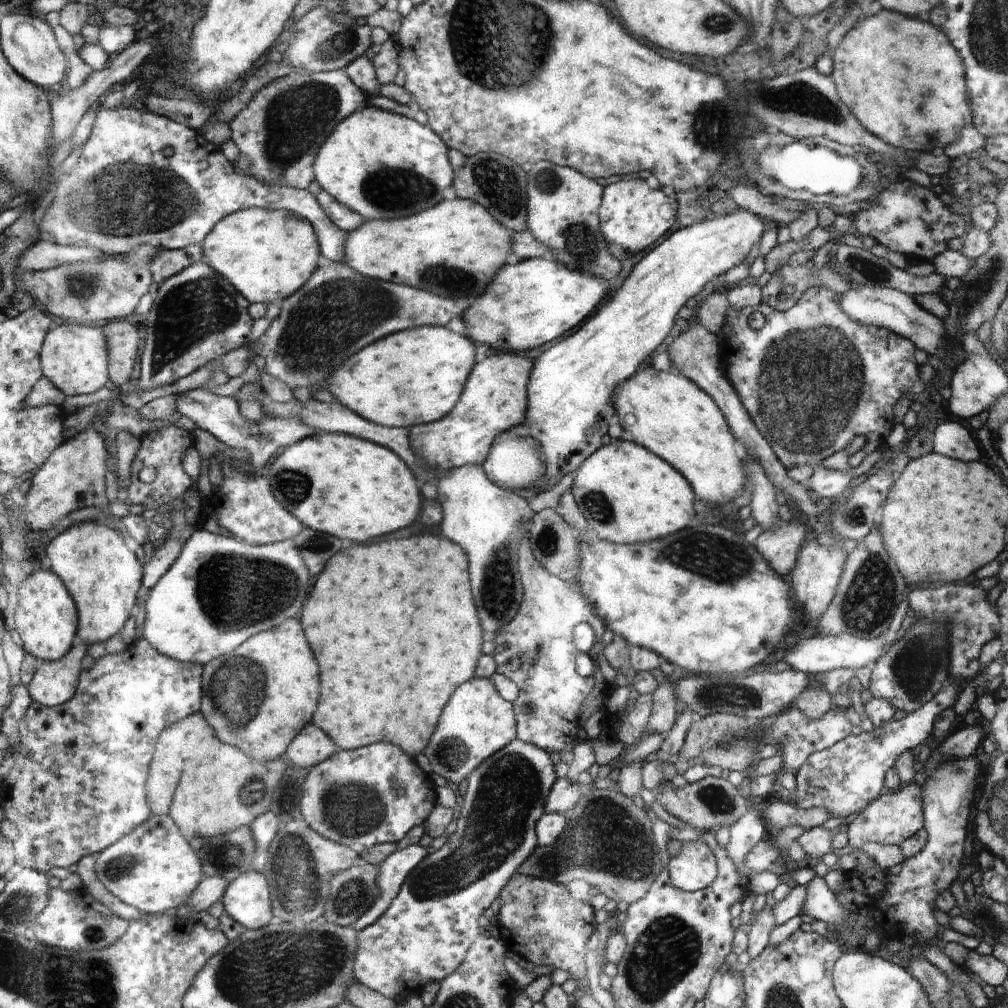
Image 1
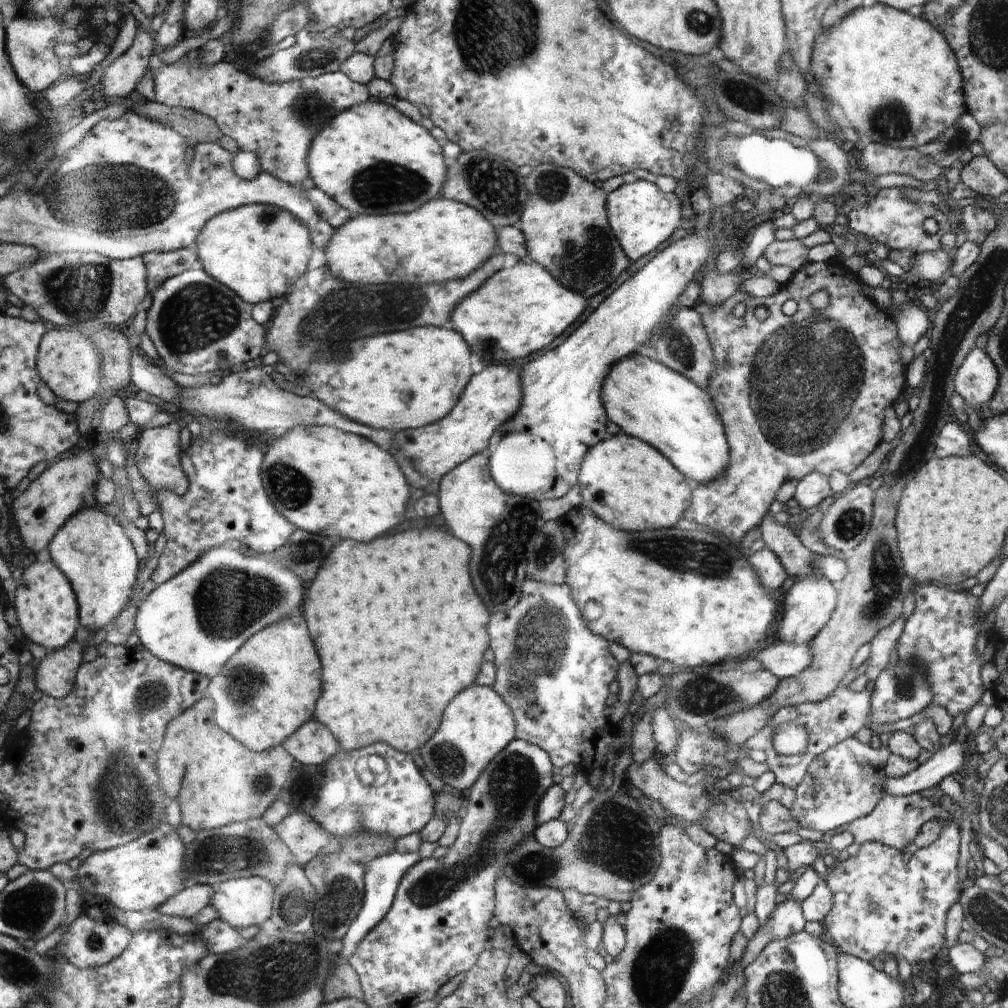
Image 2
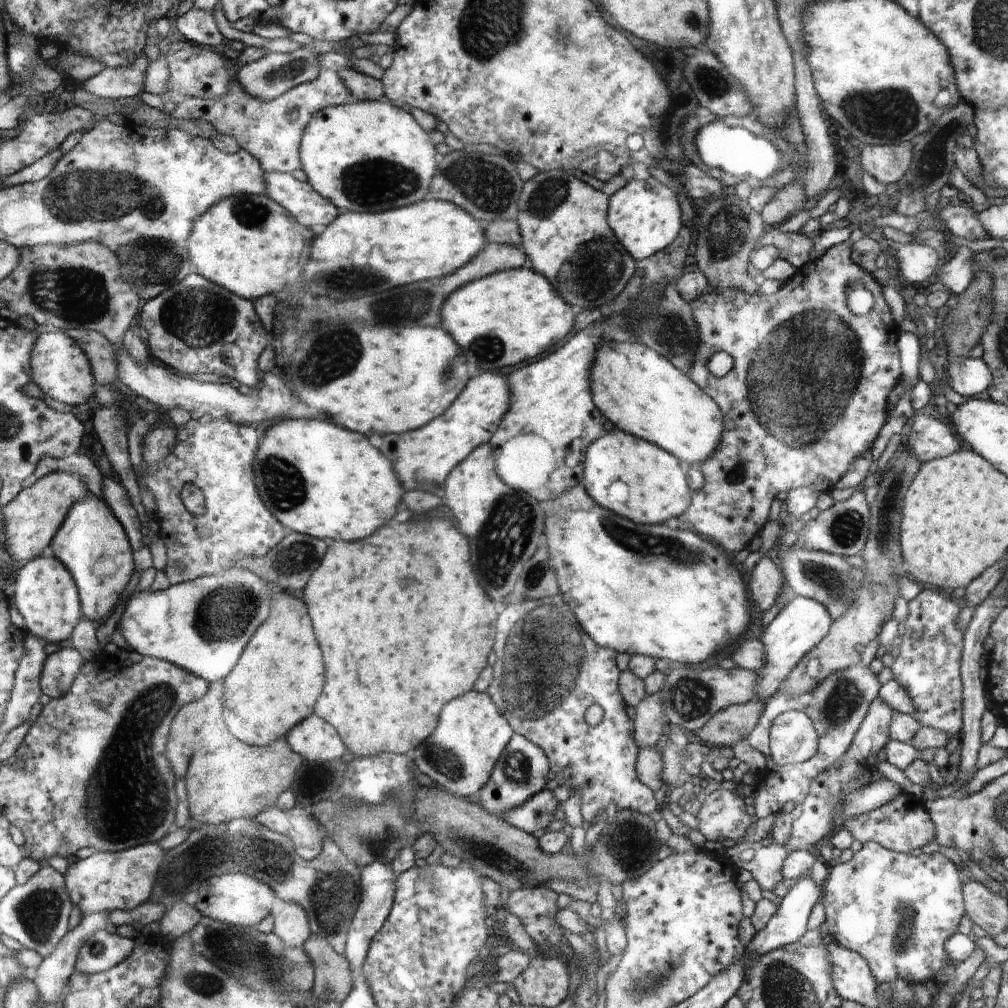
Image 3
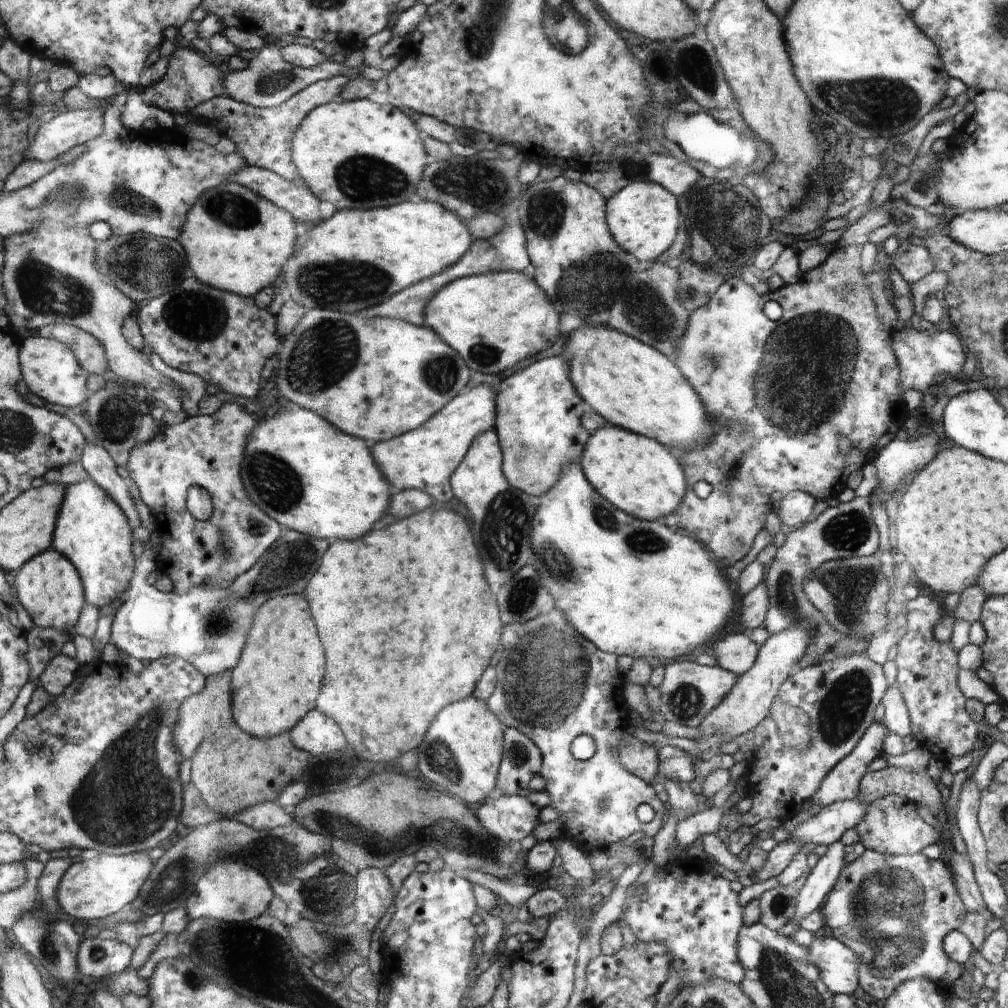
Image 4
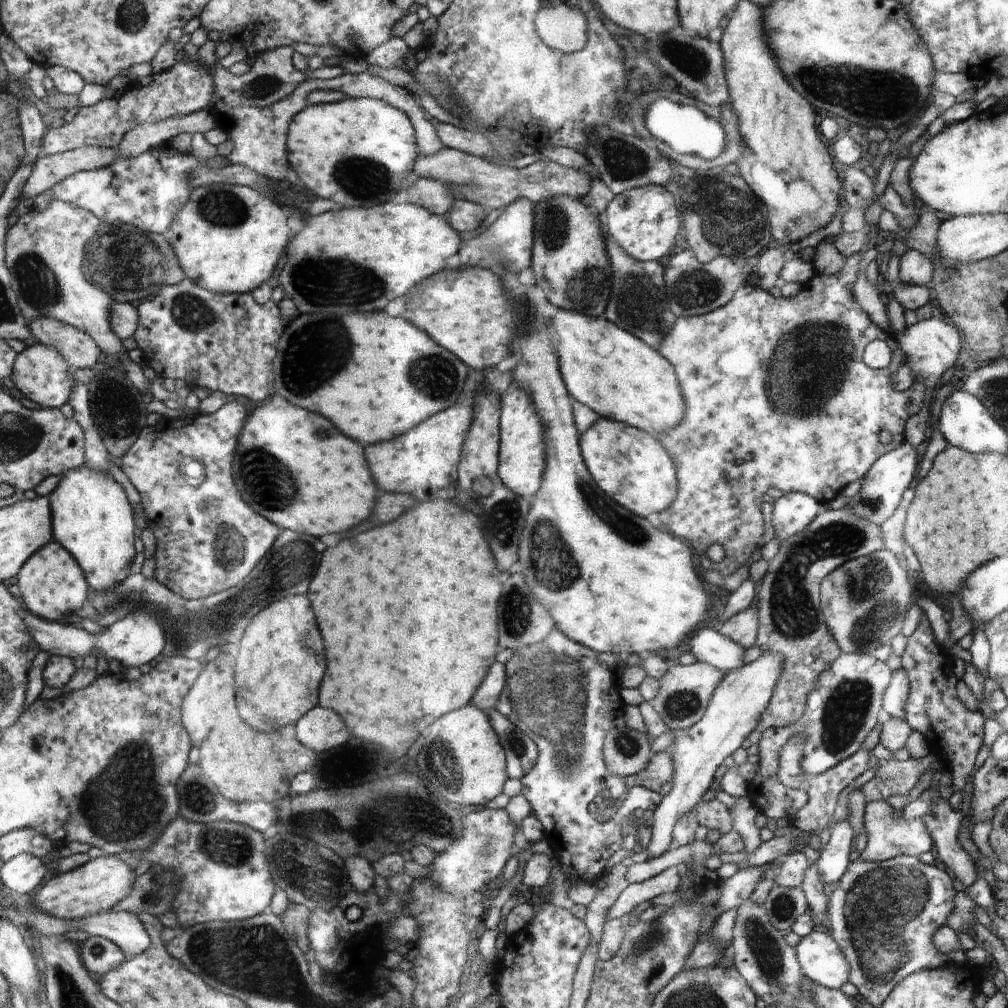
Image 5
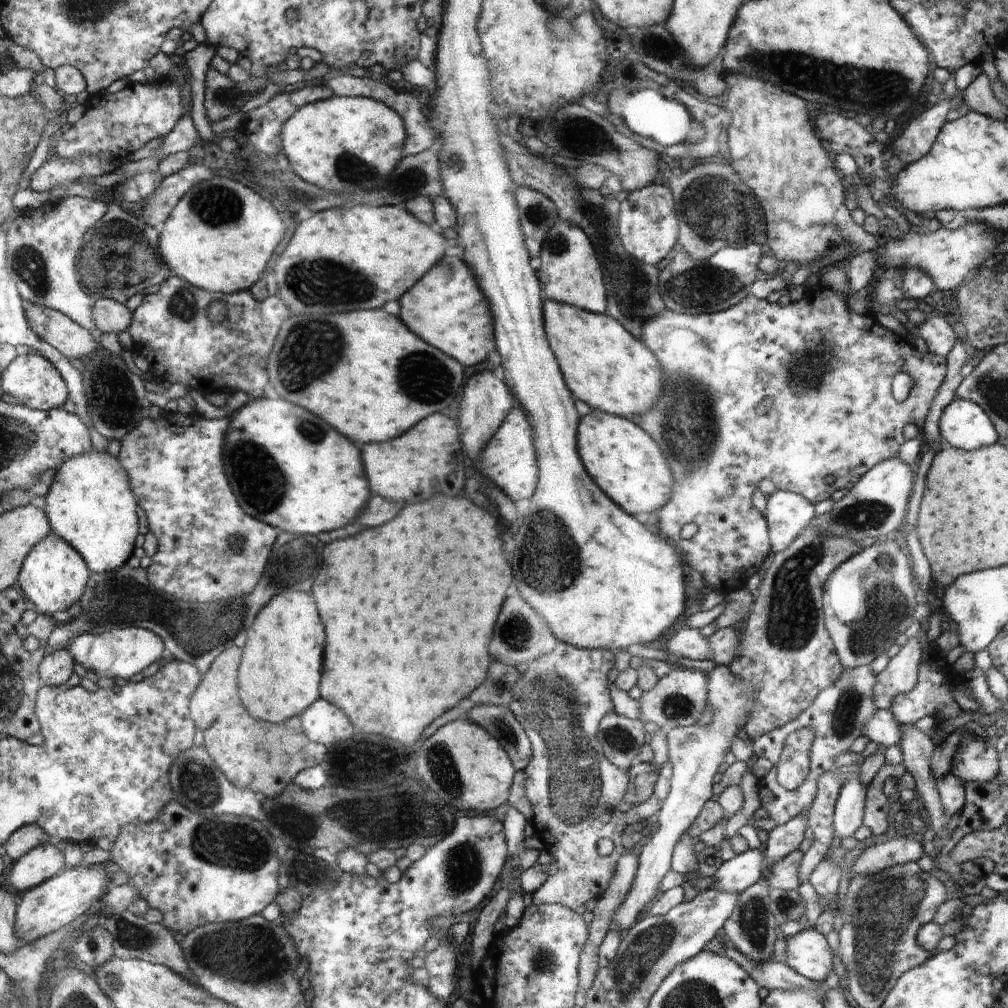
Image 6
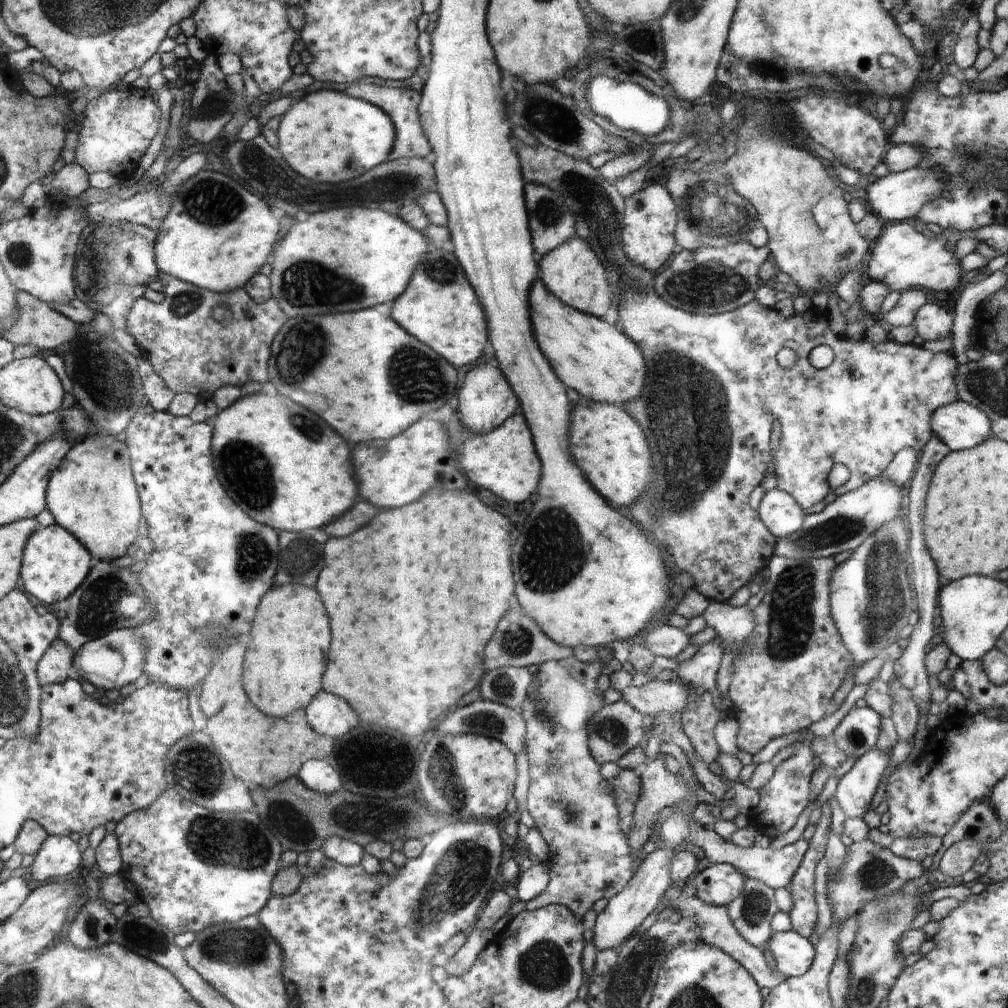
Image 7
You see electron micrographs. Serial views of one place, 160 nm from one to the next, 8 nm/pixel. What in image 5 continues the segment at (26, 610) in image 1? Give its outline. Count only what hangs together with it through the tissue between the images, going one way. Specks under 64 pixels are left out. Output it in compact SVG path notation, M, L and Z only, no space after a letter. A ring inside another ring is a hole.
M56 540L40 548L24 563L17 584L16 591L24 599L30 613L57 623L65 624L66 618L71 614L77 614L82 604L90 598L90 590L80 566Z

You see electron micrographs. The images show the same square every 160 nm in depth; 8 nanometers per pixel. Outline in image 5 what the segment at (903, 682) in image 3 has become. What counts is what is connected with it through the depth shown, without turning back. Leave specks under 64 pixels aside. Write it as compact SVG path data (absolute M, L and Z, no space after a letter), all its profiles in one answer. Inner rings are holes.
M924 618L908 637L906 649L901 654L901 666L909 676L909 695L904 707L905 721L913 730L924 735L930 751L952 775L950 785L940 785L939 795L948 800L956 790L964 792L970 774L976 766L978 750L983 745L986 713L968 710L956 695L959 680L953 673L956 658L935 641L929 620Z

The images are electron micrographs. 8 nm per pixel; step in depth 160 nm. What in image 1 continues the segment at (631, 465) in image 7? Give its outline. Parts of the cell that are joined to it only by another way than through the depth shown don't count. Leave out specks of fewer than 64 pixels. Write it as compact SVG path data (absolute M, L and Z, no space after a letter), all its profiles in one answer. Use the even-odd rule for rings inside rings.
M612 439L582 462L571 493L592 534L613 543L640 544L690 526L694 516L694 490L686 479L644 445Z

